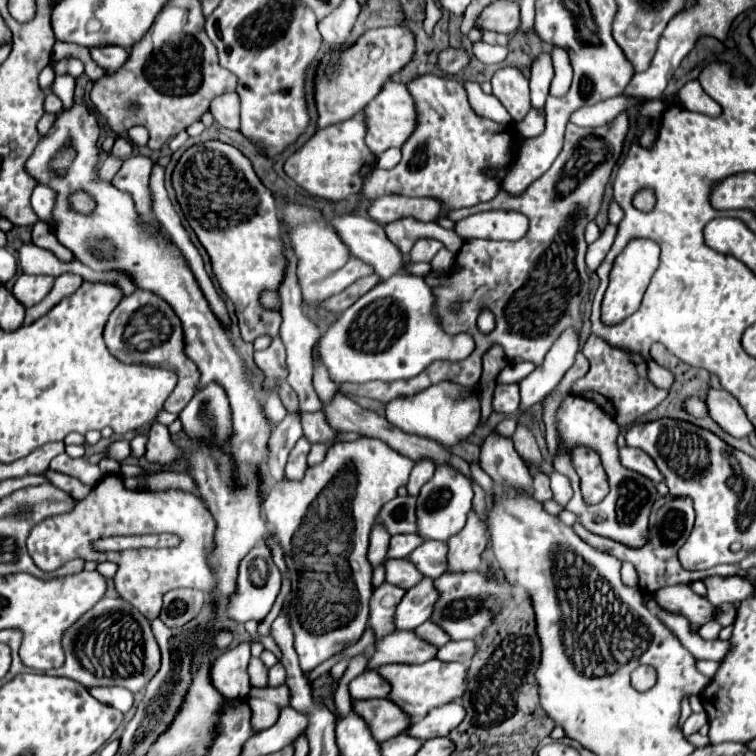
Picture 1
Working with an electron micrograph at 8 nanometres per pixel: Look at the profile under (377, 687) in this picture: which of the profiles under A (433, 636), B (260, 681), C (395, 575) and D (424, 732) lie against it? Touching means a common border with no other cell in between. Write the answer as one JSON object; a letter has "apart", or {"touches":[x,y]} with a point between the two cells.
{"A":"apart","B":"apart","C":"apart","D":"apart"}

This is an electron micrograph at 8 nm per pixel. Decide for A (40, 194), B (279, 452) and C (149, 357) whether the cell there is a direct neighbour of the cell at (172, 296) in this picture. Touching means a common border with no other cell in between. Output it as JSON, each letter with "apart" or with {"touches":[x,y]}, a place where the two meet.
{"A":{"touches":[54,199]},"B":{"touches":[268,446]},"C":{"touches":[182,331]}}

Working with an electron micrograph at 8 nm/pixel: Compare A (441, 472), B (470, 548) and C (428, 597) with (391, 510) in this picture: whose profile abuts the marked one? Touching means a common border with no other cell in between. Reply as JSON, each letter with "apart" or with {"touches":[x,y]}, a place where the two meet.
{"A":{"touches":[415,515]},"B":"apart","C":"apart"}

